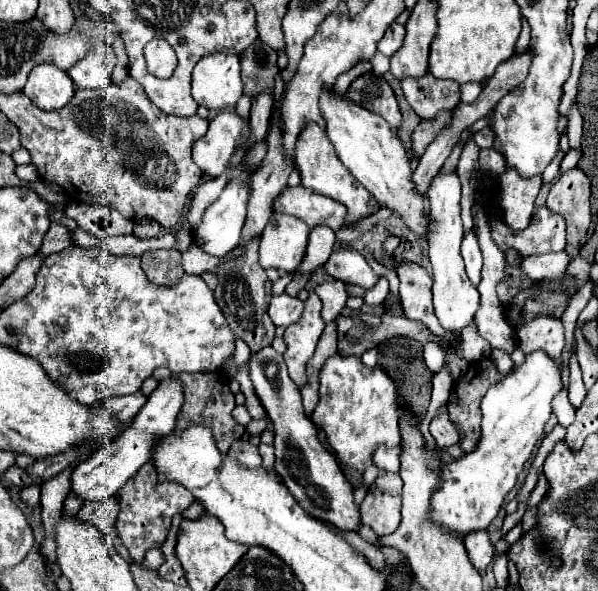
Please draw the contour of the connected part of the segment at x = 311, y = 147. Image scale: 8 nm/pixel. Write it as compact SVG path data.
M306 125L304 131L300 133L298 141L296 141L296 169L302 175L302 185L308 189L314 189L316 193L330 197L338 203L342 203L346 207L346 217L344 217L344 225L356 225L362 219L372 217L376 211L374 207L370 209L370 201L372 195L350 175L350 171L346 171L346 167L342 165L342 161L336 155L334 145L330 143L330 139L326 137L326 133L318 127L318 125Z

